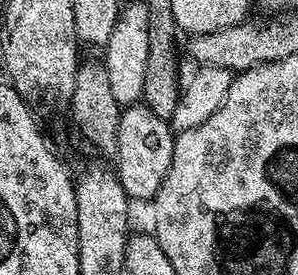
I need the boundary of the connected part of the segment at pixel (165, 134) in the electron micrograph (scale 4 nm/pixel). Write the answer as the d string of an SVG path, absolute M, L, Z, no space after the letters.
M144 103L126 106L119 114L117 127L117 151L113 158L121 187L125 187L132 202L150 202L161 187L169 167L173 163L175 133L166 120L158 118Z

